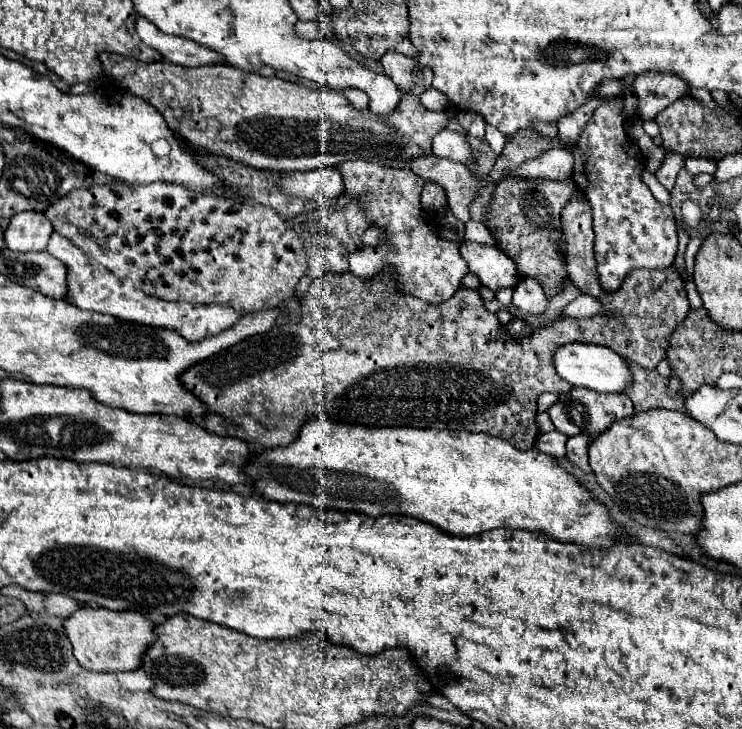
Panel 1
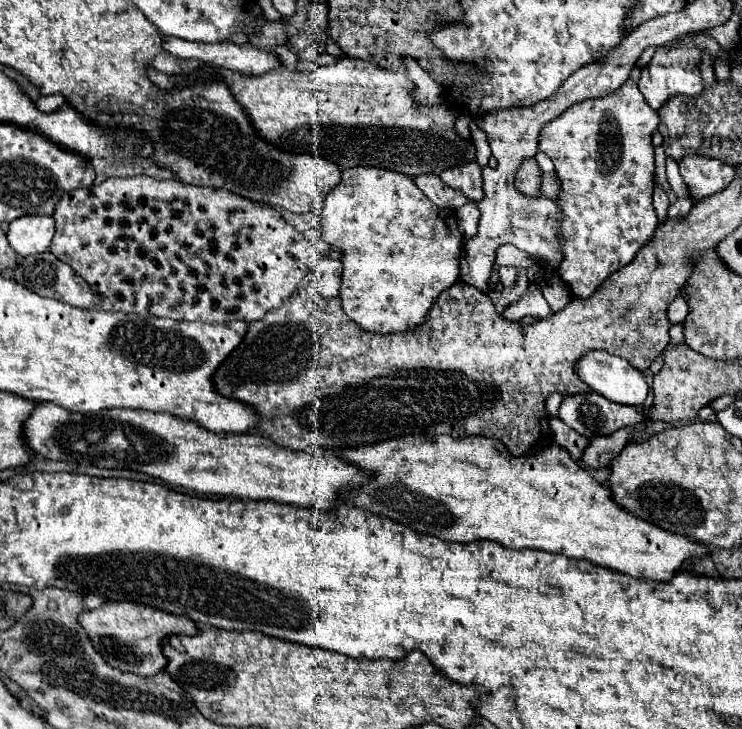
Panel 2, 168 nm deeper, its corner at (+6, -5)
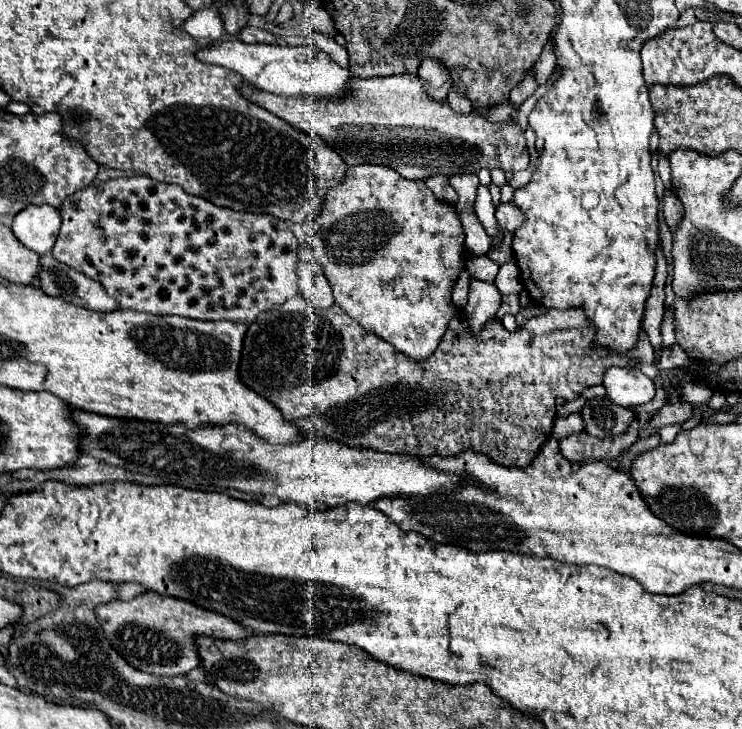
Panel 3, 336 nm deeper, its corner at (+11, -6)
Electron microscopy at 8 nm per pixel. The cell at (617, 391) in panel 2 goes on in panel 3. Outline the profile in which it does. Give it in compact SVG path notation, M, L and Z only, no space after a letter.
M611 366L605 370L601 384L607 390L609 400L625 408L635 408L639 404L649 402L655 396L653 380L637 368Z

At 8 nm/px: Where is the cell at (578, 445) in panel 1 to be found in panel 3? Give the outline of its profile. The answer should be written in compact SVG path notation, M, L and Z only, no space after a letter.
M677 400L673 404L665 404L661 410L657 410L649 420L647 424L651 428L655 428L655 432L659 432L663 426L667 424L677 424L677 422L685 422L691 418L691 412L693 412L693 404L685 402L685 400Z

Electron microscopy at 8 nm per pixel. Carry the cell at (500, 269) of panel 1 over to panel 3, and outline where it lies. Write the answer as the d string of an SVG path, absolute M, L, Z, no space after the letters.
M513 260L499 268L499 274L495 278L495 286L499 288L501 294L521 294L523 280L521 280L519 266Z

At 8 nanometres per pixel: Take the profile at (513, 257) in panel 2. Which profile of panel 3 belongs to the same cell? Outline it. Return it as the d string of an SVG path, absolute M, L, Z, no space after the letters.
M485 186L477 188L477 208L475 208L475 212L477 212L487 236L493 240L491 250L499 248L501 242L503 242L503 232L501 232L497 220L495 220L495 204L491 200L489 188L485 188Z

